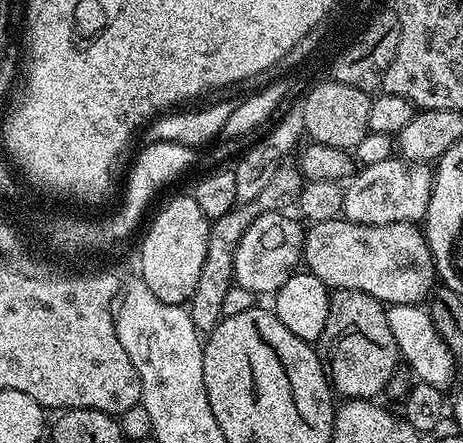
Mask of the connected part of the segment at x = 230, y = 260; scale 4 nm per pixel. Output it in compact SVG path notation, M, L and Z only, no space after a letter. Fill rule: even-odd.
M282 163L281 167L275 170L275 178L271 178L271 182L267 182L266 188L259 193L259 198L233 207L230 212L223 214L223 218L210 223L207 234L207 258L203 258L203 270L199 270L199 282L195 282L193 295L187 301L189 317L191 322L195 322L198 332L202 334L213 332L215 326L223 319L221 315L223 298L234 283L235 250L247 226L251 226L251 222L255 222L255 218L259 218L264 212L279 212L288 209L288 204L290 207L301 192L302 183L301 169L296 163Z

